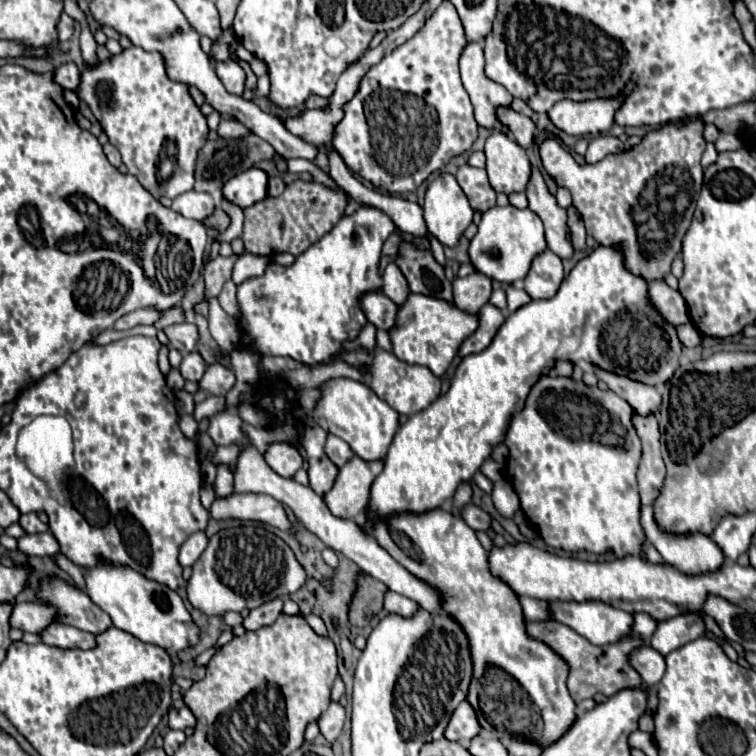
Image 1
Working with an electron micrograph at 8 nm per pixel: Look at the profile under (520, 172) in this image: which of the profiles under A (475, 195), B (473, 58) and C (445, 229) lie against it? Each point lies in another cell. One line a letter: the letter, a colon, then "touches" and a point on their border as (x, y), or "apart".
A: touches (489, 182)
B: touches (499, 130)
C: apart

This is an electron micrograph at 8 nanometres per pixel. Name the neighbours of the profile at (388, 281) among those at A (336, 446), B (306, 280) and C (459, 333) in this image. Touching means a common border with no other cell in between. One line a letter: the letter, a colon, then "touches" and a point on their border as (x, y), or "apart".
A: apart
B: touches (380, 280)
C: touches (405, 299)

